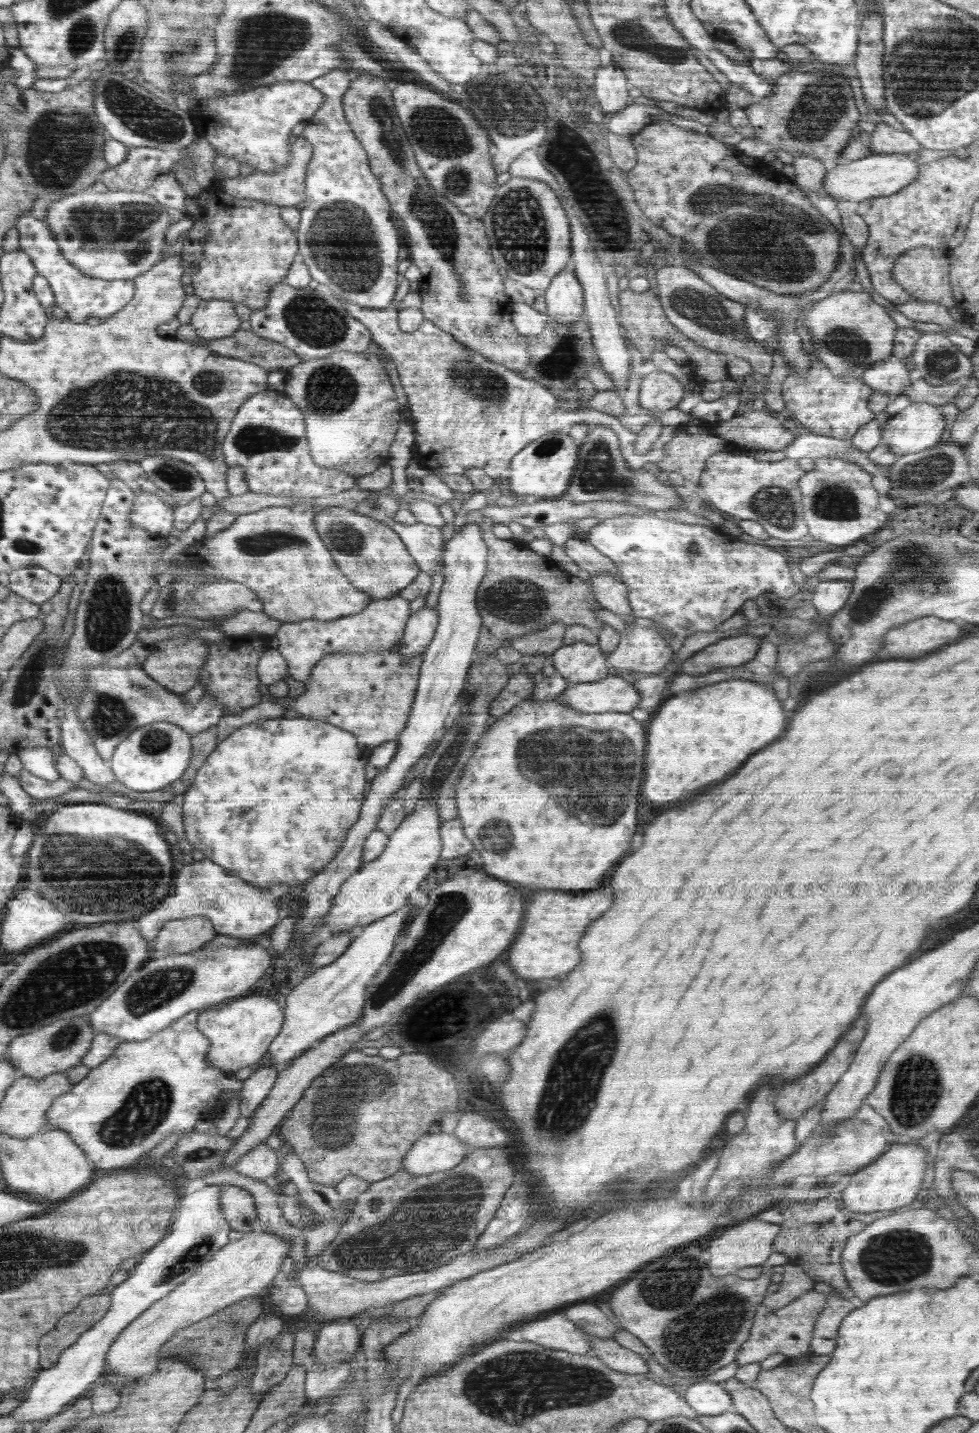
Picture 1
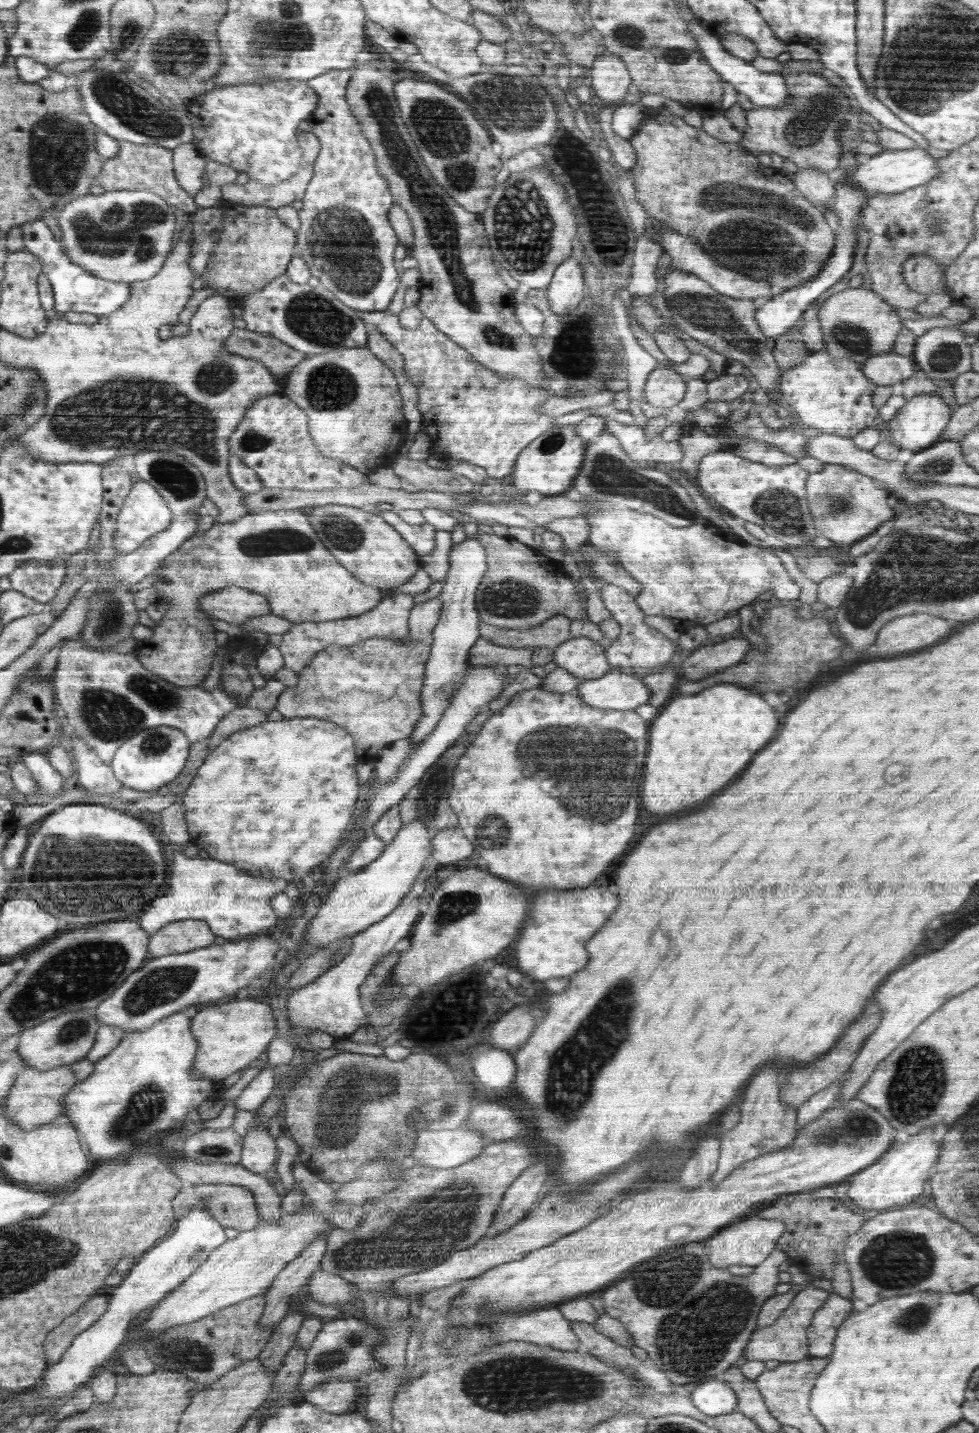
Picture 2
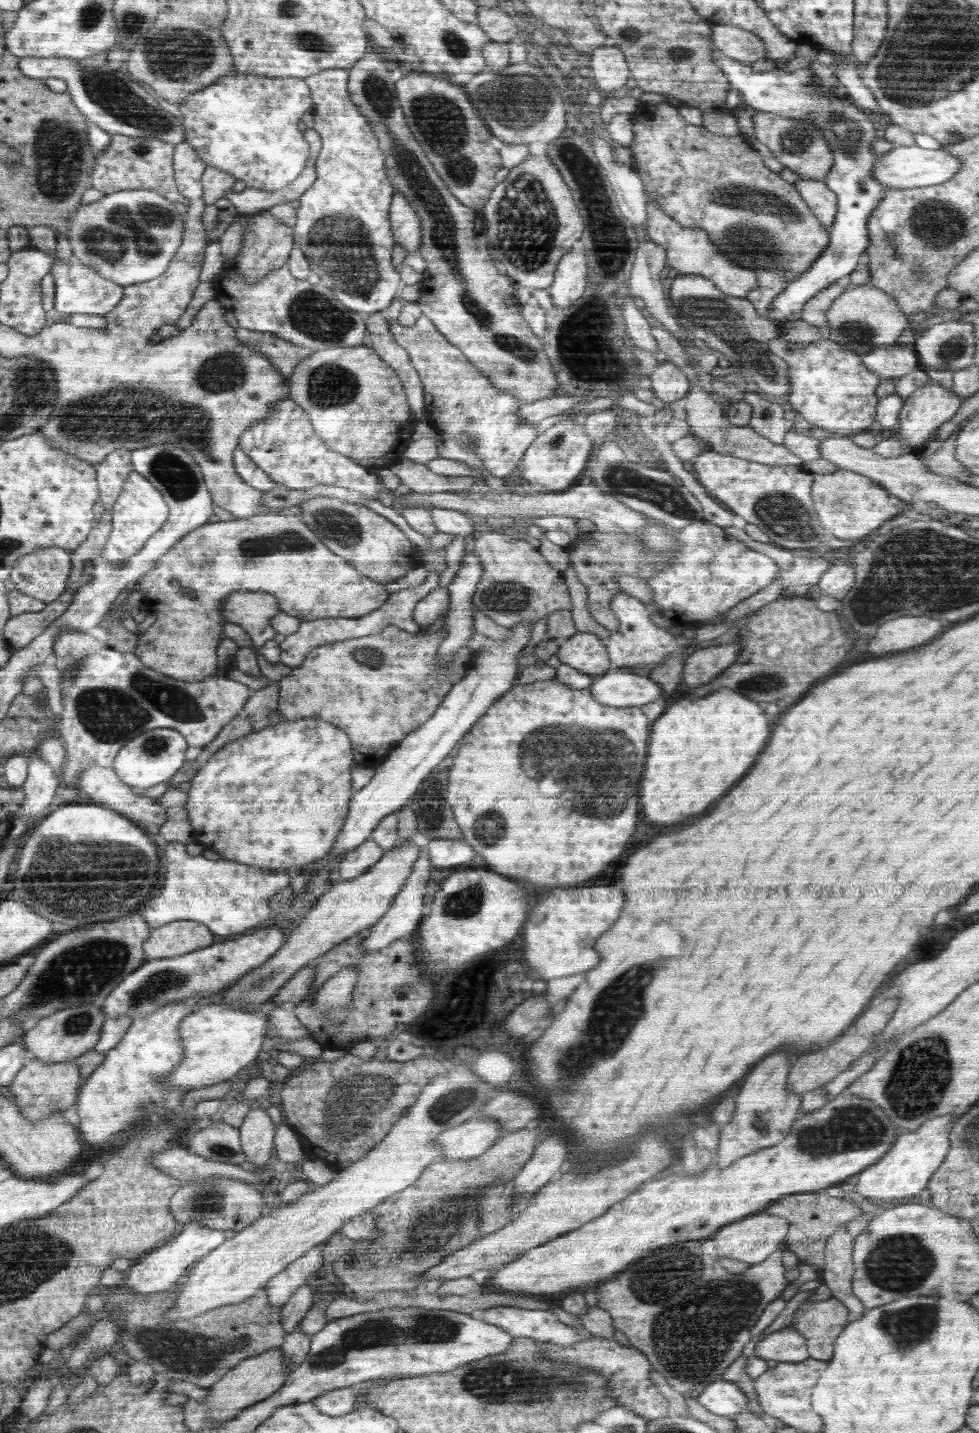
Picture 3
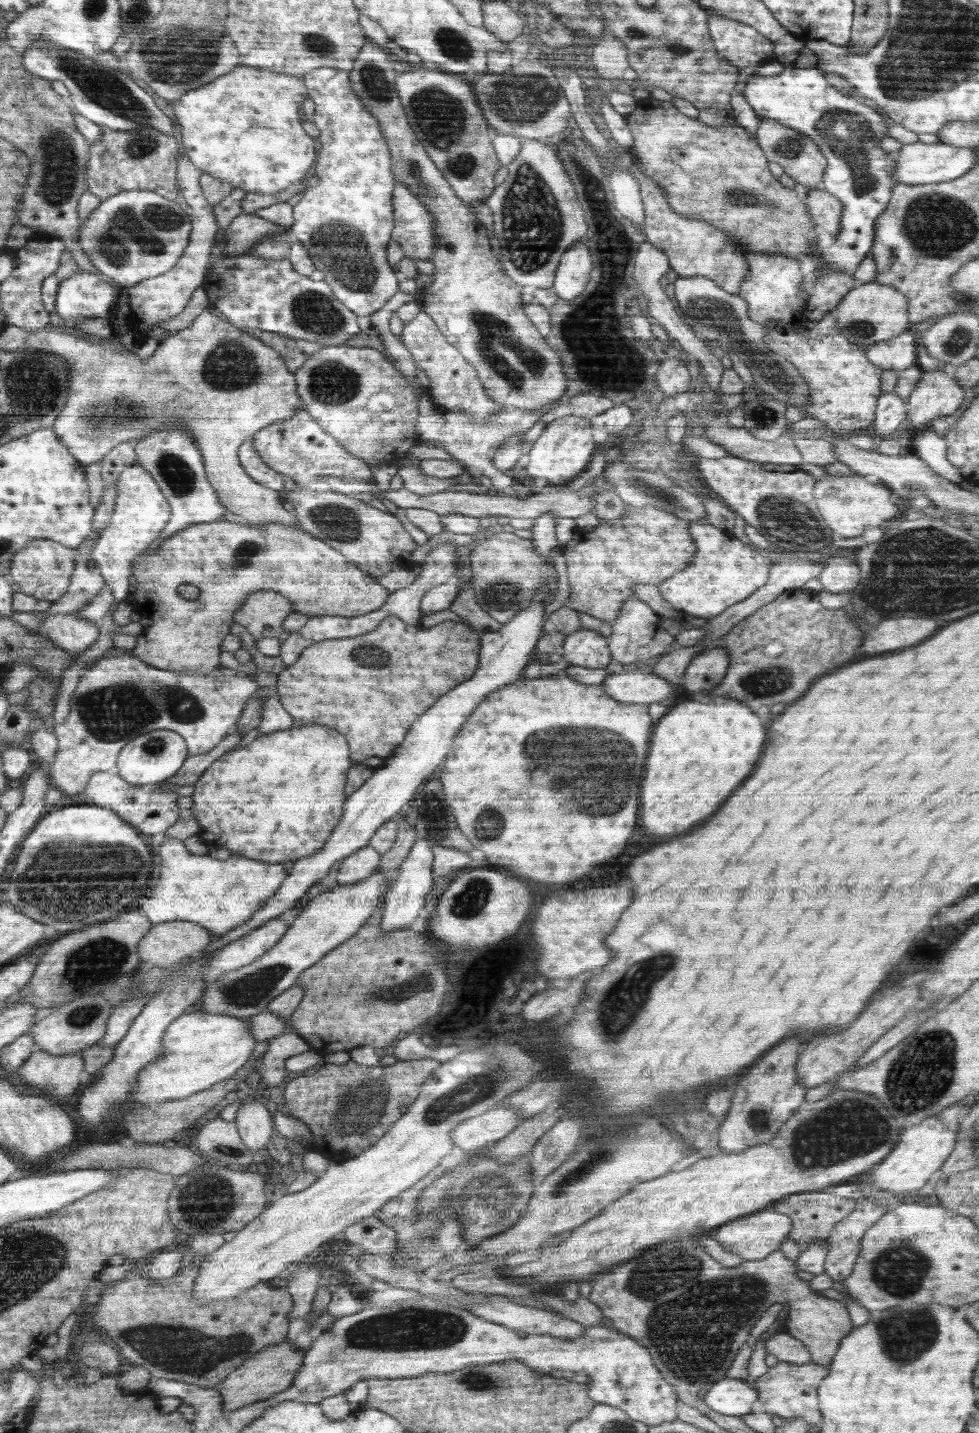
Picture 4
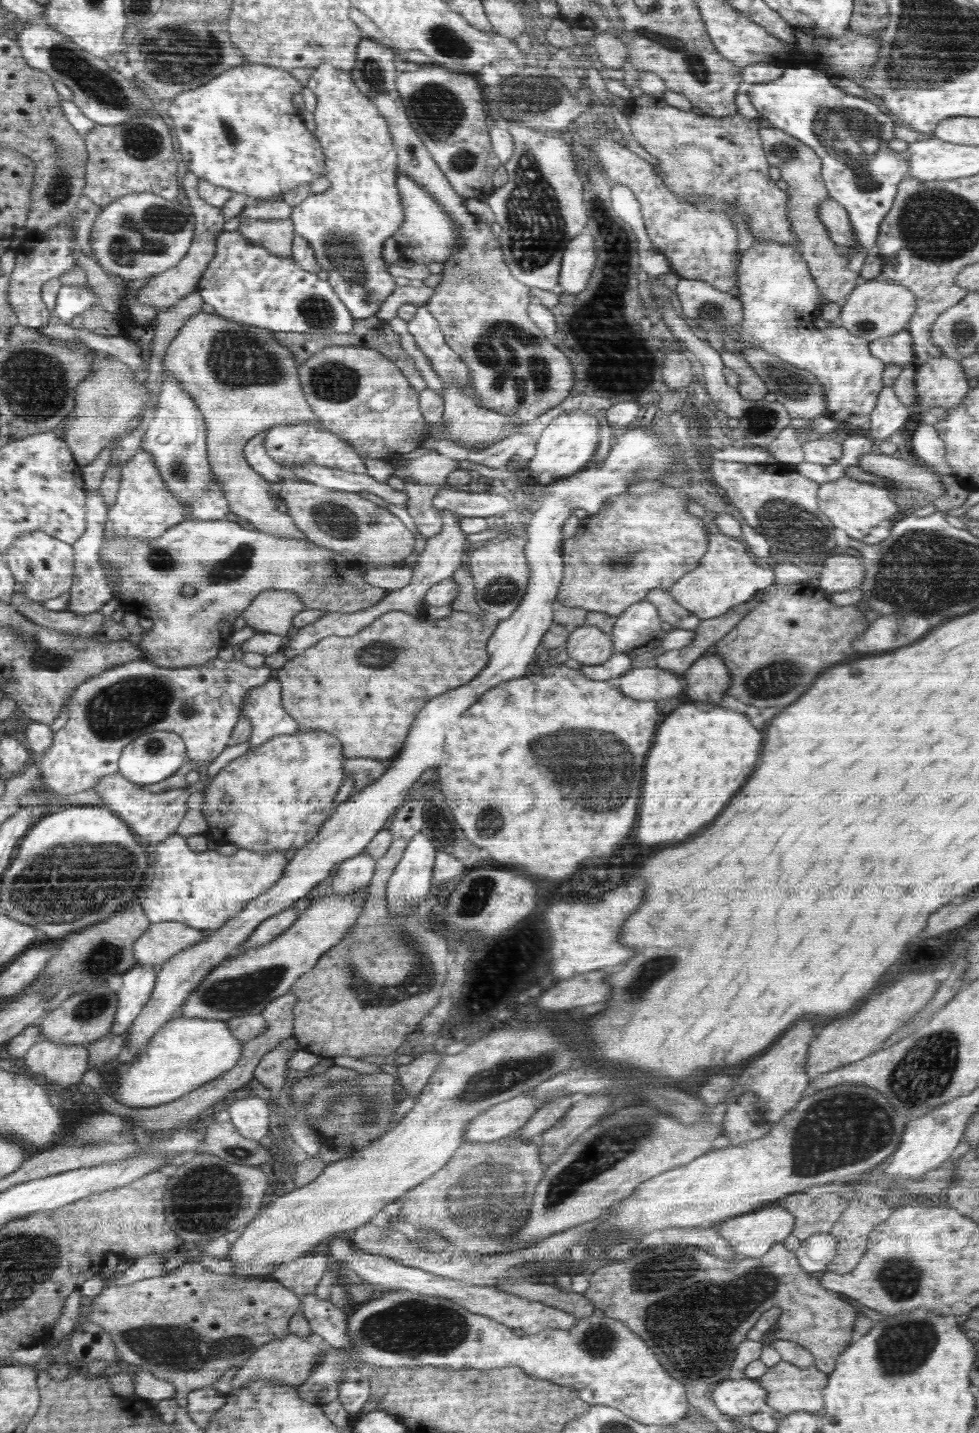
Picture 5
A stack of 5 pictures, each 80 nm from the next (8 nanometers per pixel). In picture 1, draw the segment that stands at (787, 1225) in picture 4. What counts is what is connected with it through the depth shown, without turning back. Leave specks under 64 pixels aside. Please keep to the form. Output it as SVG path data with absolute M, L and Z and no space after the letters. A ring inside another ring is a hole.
M756 1218L723 1227L703 1244L708 1252L707 1268L711 1276L722 1277L734 1274L734 1271L746 1267L760 1267L773 1253L773 1242L776 1240L780 1226Z

